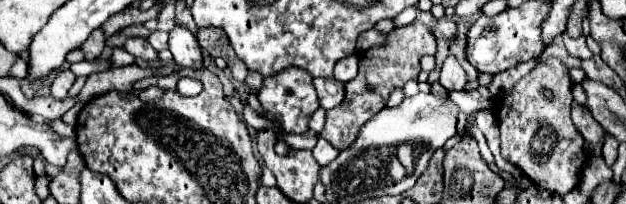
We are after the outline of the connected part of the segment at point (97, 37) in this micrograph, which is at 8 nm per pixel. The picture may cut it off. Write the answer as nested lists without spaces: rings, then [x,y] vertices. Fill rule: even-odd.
[[[97,28],[95,32],[91,32],[91,36],[85,40],[85,44],[81,46],[83,52],[85,52],[85,60],[95,60],[101,56],[103,48],[105,48],[105,36],[103,36],[103,30]]]

